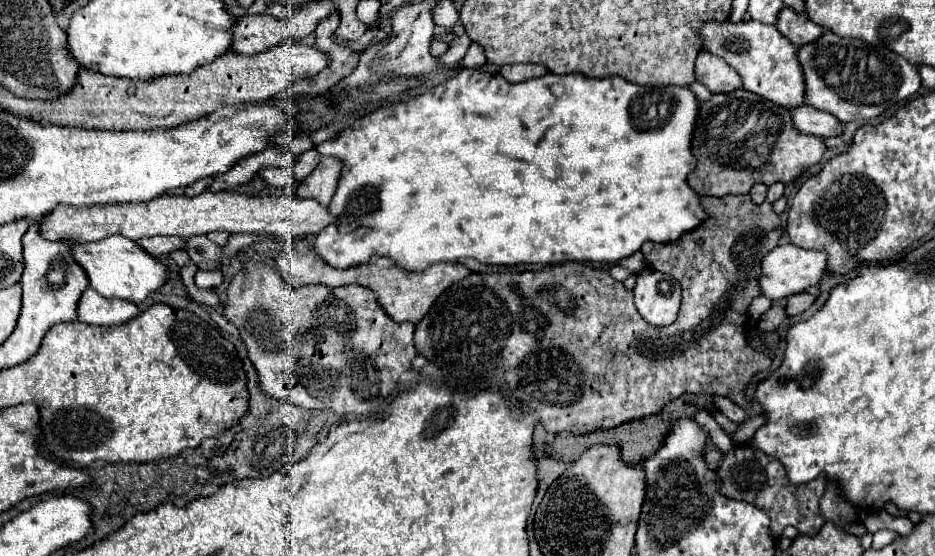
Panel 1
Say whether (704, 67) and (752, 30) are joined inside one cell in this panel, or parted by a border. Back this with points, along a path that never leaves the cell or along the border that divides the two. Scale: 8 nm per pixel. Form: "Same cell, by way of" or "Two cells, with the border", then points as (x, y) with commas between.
Two cells, with the border (701, 50), (722, 58), (723, 62), (729, 64), (742, 78), (741, 88)

